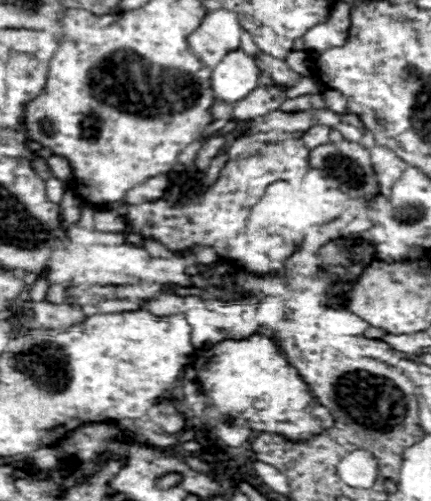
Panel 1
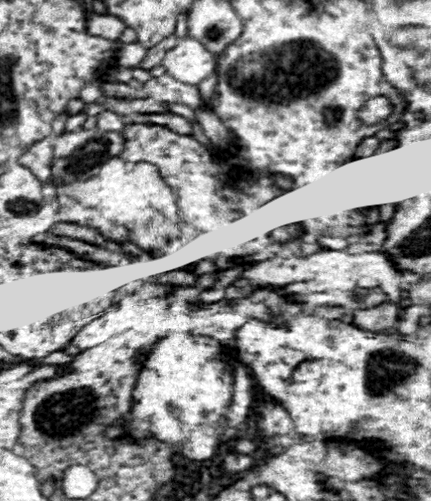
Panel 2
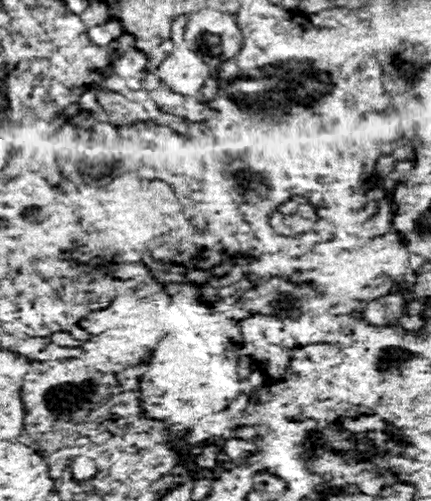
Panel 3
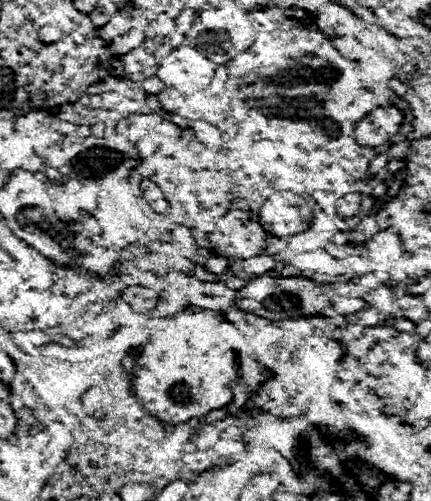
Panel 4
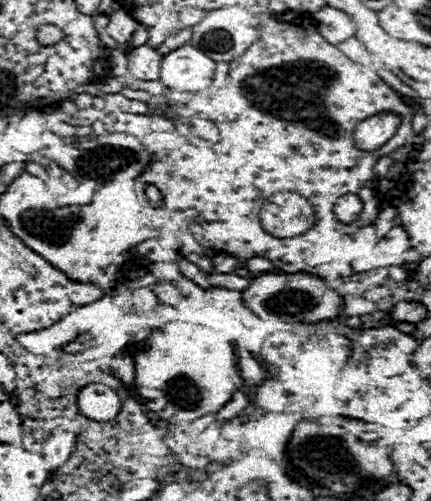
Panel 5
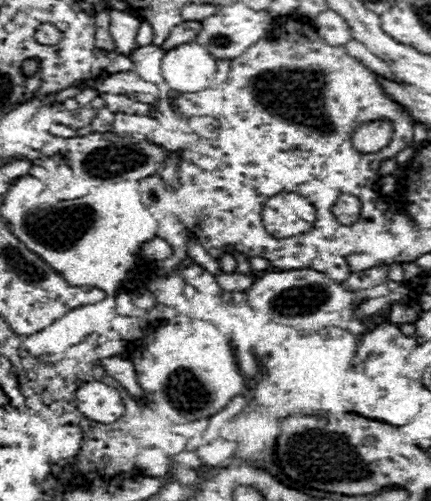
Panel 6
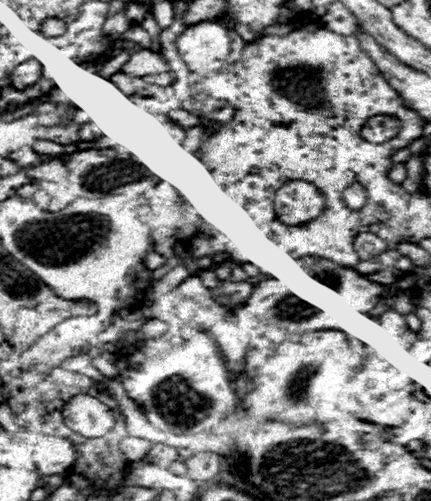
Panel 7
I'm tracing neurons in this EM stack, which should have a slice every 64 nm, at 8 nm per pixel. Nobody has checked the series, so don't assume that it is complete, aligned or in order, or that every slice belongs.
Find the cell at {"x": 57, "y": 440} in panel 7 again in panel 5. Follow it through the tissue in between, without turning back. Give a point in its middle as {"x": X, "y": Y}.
{"x": 62, "y": 445}

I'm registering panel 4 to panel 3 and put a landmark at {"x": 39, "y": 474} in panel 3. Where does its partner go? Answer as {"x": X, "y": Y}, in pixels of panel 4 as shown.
{"x": 31, "y": 474}

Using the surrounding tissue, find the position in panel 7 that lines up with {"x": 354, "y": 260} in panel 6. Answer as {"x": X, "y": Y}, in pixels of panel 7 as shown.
{"x": 362, "y": 249}

